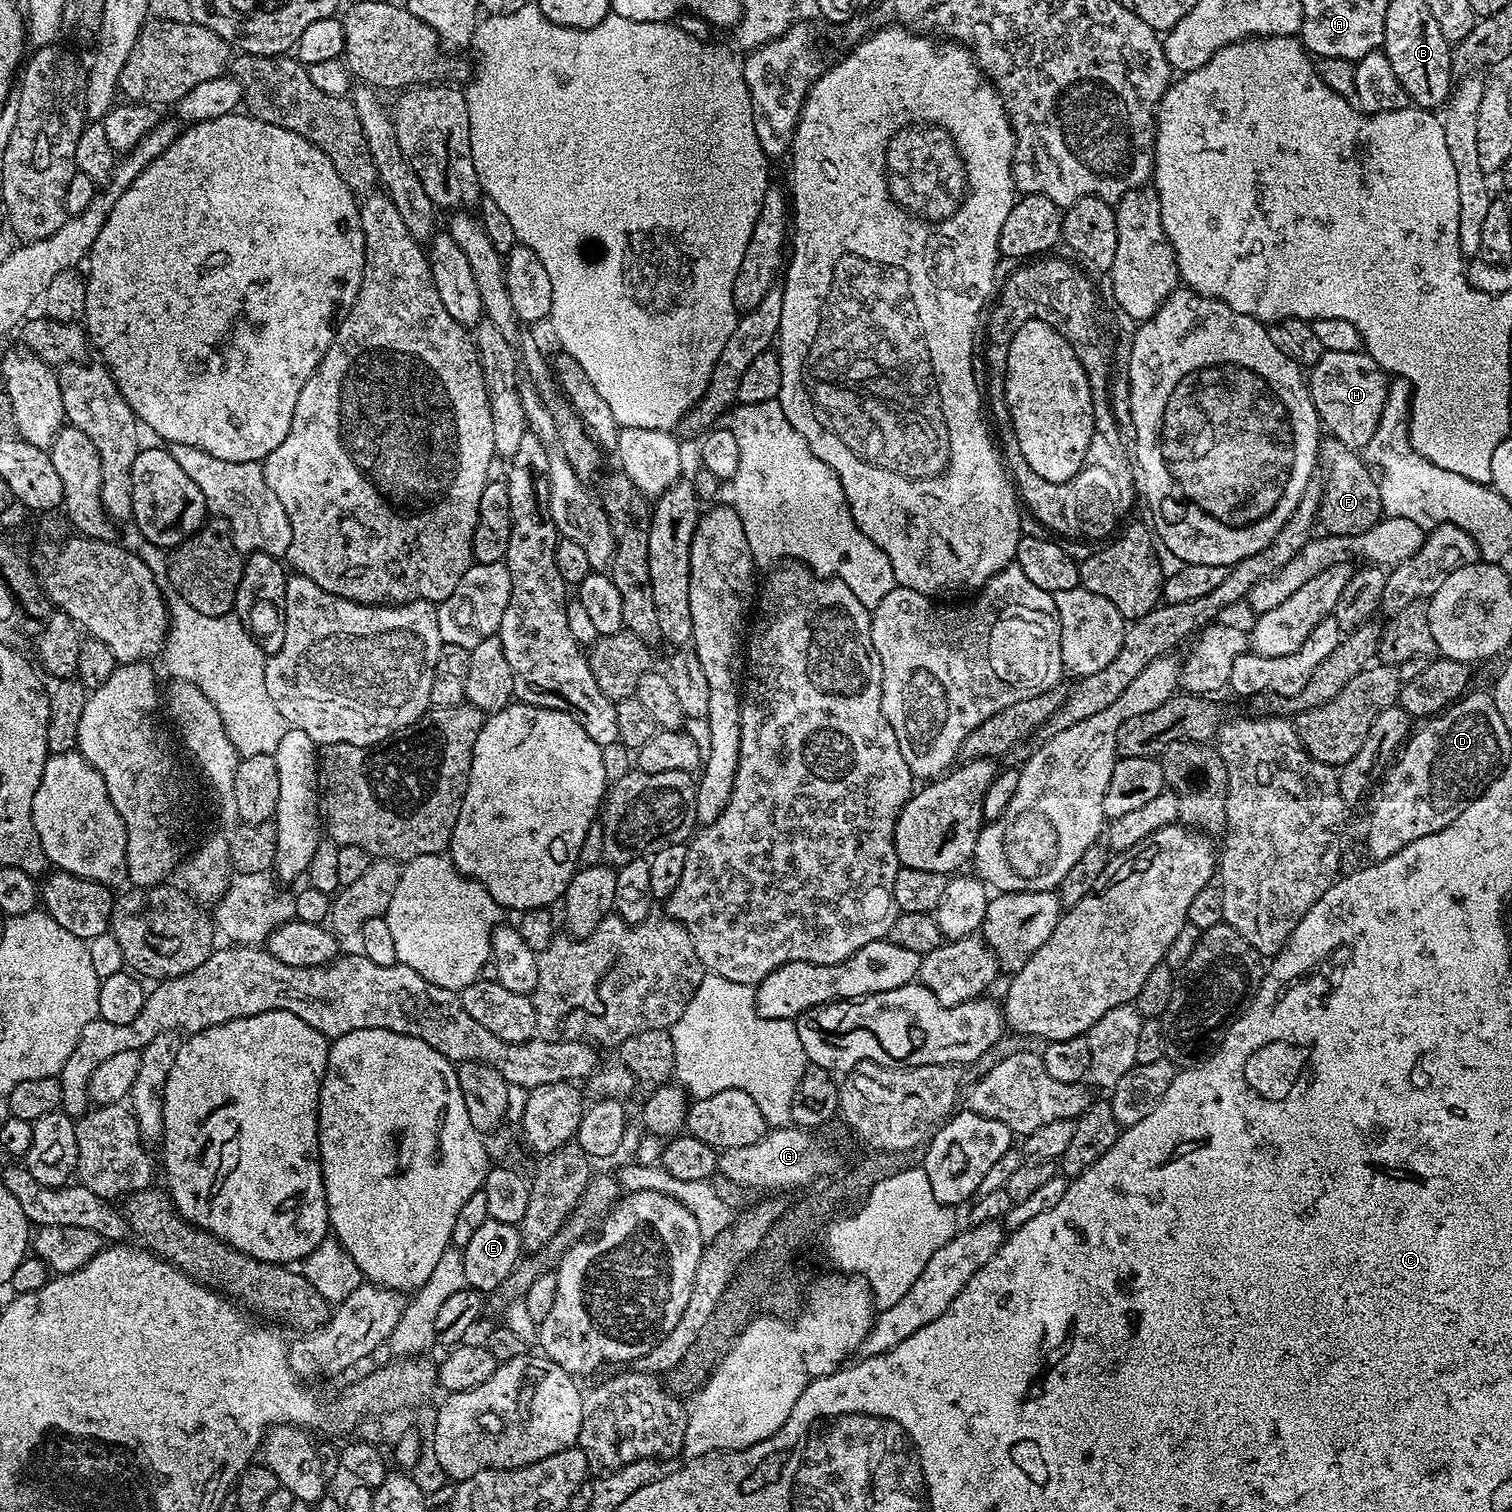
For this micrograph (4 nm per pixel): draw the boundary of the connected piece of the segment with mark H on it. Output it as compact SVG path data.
M1334 350L1322 354L1320 361L1311 365L1306 376L1308 392L1320 415L1321 425L1330 431L1331 439L1342 442L1353 450L1367 449L1370 438L1380 431L1380 420L1388 397L1389 373L1367 350L1343 352Z

